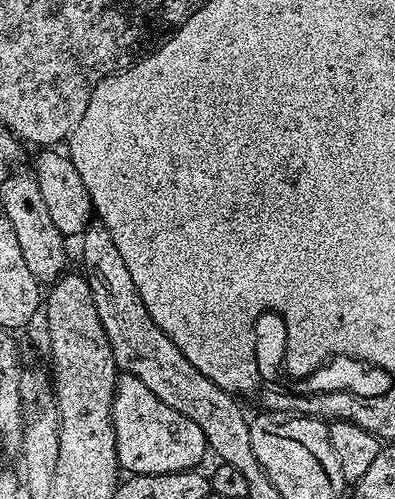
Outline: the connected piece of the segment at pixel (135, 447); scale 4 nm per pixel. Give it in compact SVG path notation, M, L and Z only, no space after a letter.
M129 376L119 377L112 406L112 424L116 432L118 465L130 476L184 473L201 467L202 457L208 454L206 437L197 424L192 424L188 416L180 416L176 408L168 408L168 404L148 392L140 380Z

